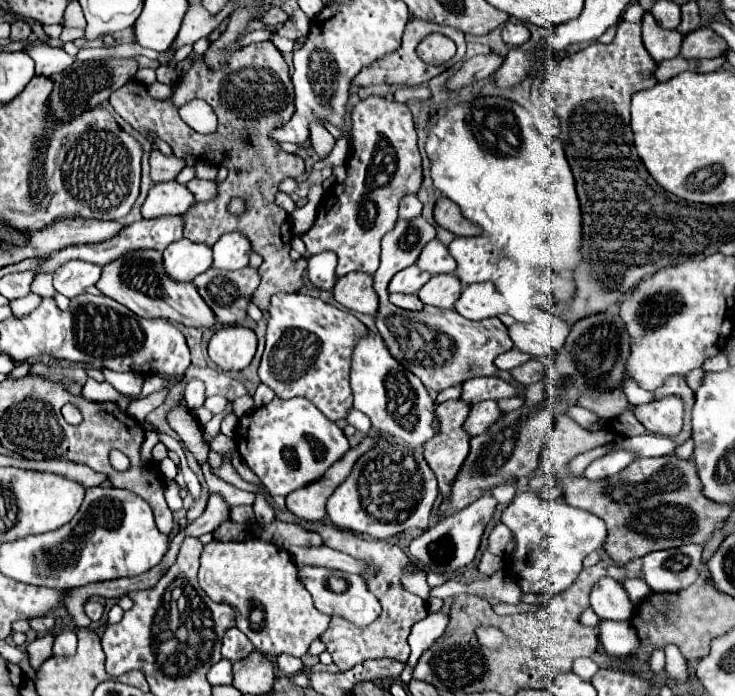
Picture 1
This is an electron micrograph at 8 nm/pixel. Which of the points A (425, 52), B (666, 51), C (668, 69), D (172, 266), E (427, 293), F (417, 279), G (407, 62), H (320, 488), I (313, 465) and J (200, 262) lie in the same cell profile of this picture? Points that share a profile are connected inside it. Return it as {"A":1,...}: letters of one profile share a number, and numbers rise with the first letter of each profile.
{"A":1,"B":2,"C":3,"D":4,"E":5,"F":6,"G":7,"H":8,"I":9,"J":4}

